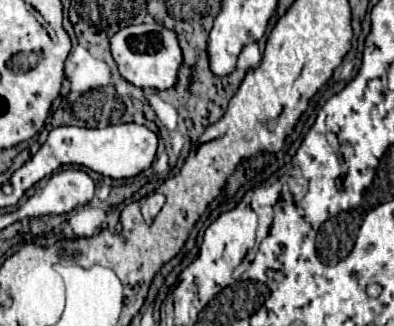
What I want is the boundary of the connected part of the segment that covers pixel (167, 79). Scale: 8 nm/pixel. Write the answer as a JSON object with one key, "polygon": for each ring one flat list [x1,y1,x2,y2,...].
{"polygon":[[136,24,126,26,116,32,110,40,112,56,118,64,120,74,138,88,154,88,154,90,168,90,176,86,180,66,184,64,184,54,178,42,178,34,164,24]]}

